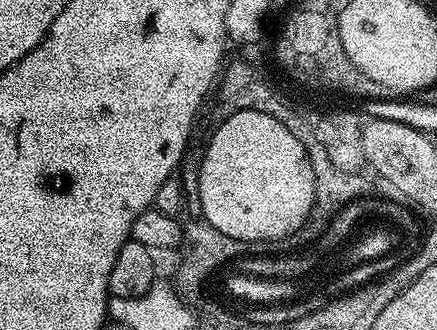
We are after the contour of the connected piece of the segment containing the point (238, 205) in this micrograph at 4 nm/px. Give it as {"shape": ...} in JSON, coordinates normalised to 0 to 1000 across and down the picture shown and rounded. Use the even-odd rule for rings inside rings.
{"shape":[[[593,327],[535,339],[524,358],[510,361],[497,382],[503,385],[487,400],[485,421],[481,415],[474,421],[467,476],[458,482],[453,594],[460,597],[460,612],[453,621],[453,636],[465,670],[481,676],[490,691],[499,691],[499,703],[517,703],[517,715],[535,715],[535,727],[554,727],[563,739],[577,739],[577,733],[632,733],[638,721],[654,718],[657,709],[668,715],[693,694],[712,642],[712,624],[721,612],[721,533],[700,448],[686,433],[682,412],[673,412],[673,400],[664,400],[664,388],[654,388],[654,376],[638,370],[627,348],[600,339]]]}

